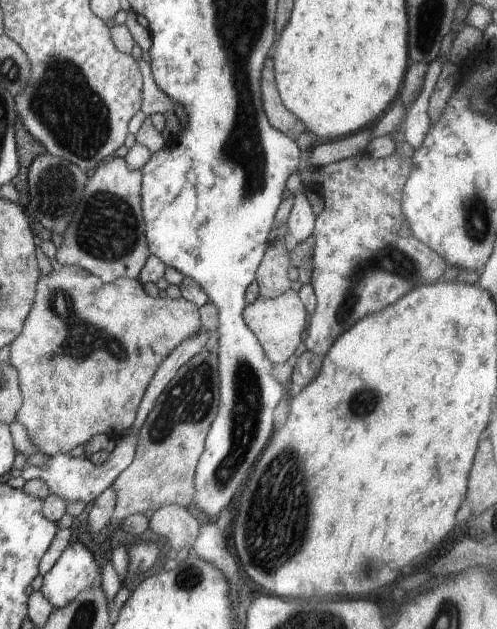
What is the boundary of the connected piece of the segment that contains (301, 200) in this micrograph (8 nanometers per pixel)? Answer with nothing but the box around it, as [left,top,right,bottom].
[287,192,317,243]

